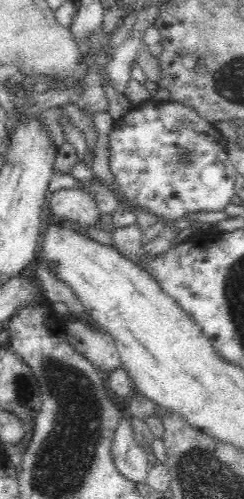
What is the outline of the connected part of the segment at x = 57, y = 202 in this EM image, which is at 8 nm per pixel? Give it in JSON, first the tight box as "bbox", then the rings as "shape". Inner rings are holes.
{"bbox":[48,188,103,233],"shape":[[[71,188],[53,192],[48,211],[60,222],[77,223],[74,228],[83,233],[90,229],[99,230],[97,226],[103,216],[89,193],[84,190],[71,190]]]}

